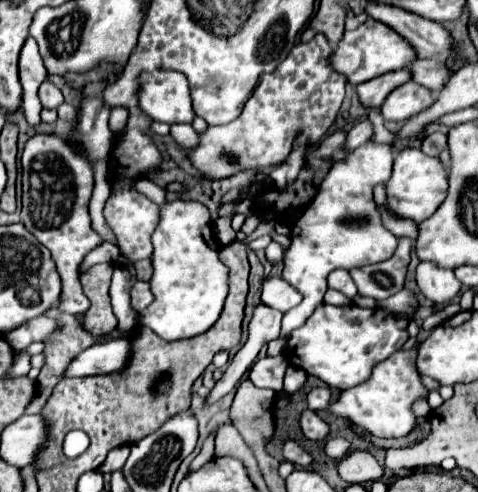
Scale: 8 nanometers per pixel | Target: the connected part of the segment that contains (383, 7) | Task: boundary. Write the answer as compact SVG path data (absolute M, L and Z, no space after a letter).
M365 2L365 10L371 18L399 32L417 50L419 58L431 58L437 52L451 50L449 32L433 20L425 20L423 16L381 2Z

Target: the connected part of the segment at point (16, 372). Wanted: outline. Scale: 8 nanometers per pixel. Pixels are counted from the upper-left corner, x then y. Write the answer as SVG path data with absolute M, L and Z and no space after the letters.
M26 351L16 353L13 360L13 376L25 376L31 370L31 356Z

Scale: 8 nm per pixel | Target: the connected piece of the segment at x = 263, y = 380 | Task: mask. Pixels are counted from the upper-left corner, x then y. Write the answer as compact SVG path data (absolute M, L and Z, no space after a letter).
M267 356L257 360L249 370L249 380L257 388L271 388L275 392L283 390L283 376L289 362L283 356Z

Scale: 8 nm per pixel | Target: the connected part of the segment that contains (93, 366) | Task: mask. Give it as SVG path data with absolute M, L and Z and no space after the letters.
M109 340L105 344L95 344L77 356L67 372L67 378L75 376L105 376L113 372L123 372L131 360L129 340Z

